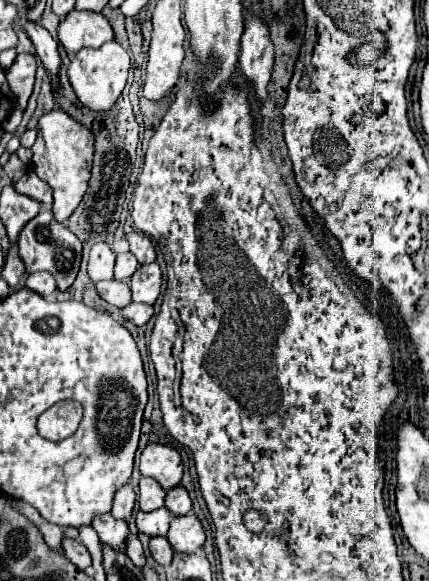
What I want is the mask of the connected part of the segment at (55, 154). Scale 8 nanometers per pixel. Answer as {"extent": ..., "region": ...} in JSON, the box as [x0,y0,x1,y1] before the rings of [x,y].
{"extent":[32,108,94,222],"region":[[[60,108],[44,114],[38,122],[38,138],[32,146],[32,172],[44,180],[54,190],[54,218],[64,222],[72,216],[72,212],[82,202],[82,196],[88,190],[90,170],[92,170],[92,154],[94,154],[94,136],[80,122],[72,120]]]}

